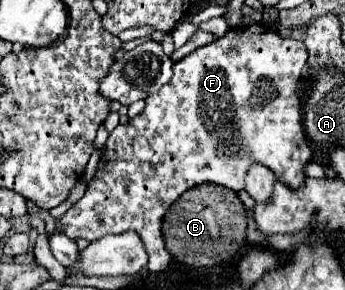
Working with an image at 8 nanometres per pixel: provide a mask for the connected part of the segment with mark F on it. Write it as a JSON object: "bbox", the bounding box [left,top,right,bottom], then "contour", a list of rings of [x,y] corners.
{"bbox":[62,23,314,273],"contour":[[[254,23],[250,27],[232,27],[224,37],[198,47],[182,61],[176,61],[170,83],[146,97],[146,107],[140,115],[126,125],[118,125],[110,133],[108,151],[98,163],[98,171],[84,197],[62,215],[62,233],[70,239],[94,241],[106,235],[136,231],[150,257],[148,271],[160,273],[170,263],[170,253],[162,239],[162,217],[186,189],[202,183],[218,183],[240,191],[244,187],[246,169],[254,161],[270,167],[282,183],[290,187],[302,185],[306,177],[302,167],[314,153],[304,135],[302,101],[296,93],[298,79],[308,65],[308,51],[298,49],[300,41],[282,39],[278,33]]]}

